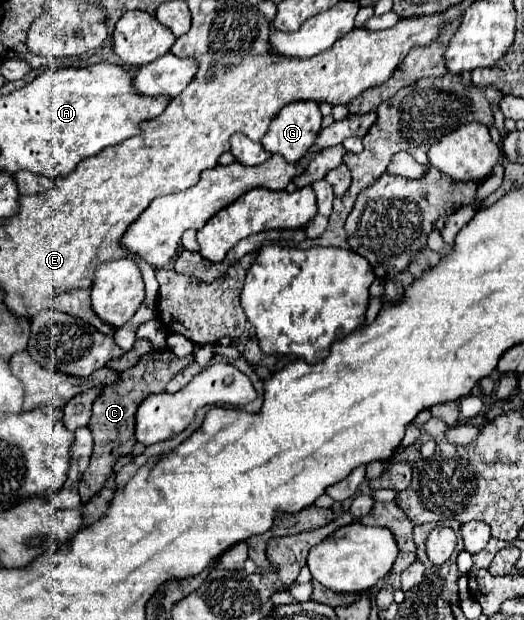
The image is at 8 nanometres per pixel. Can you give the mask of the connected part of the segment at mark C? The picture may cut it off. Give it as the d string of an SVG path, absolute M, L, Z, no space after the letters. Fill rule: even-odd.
M171 349L153 351L153 353L147 353L145 357L141 357L135 367L123 371L117 383L113 383L113 385L103 389L101 397L93 403L93 415L91 415L91 421L89 421L89 429L93 433L95 447L93 447L91 463L85 469L81 481L79 481L79 495L81 495L83 503L87 503L95 493L99 493L99 489L105 483L105 479L113 471L115 461L119 457L131 453L131 447L135 445L135 439L133 439L133 433L135 433L135 411L137 411L139 403L147 395L163 393L167 381L171 381L191 361L193 361L193 355L189 355L185 359L179 359L179 357L175 357L175 353Z

